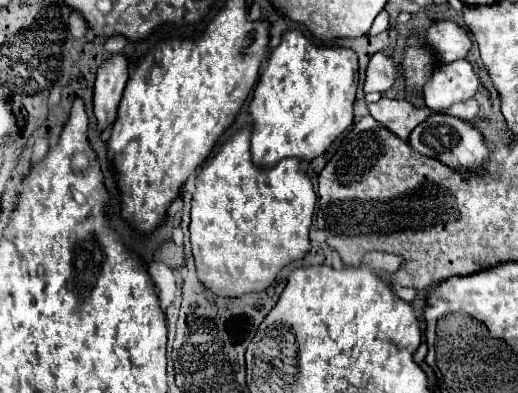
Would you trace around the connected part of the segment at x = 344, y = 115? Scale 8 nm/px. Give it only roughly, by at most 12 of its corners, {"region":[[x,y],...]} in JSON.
{"region":[[287,31],[251,157],[311,161],[353,123],[357,55]]}

